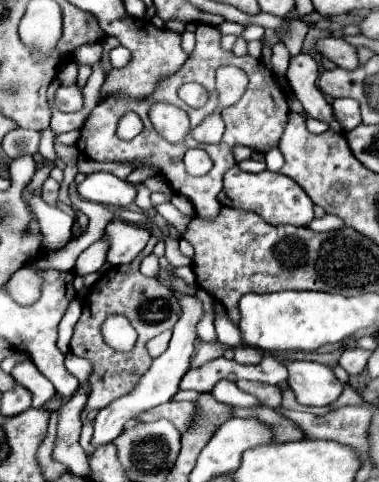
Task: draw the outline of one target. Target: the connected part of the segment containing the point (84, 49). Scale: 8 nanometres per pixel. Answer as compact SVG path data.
M94 42L94 44L82 44L74 50L74 60L78 64L94 64L98 62L102 56L102 44Z

